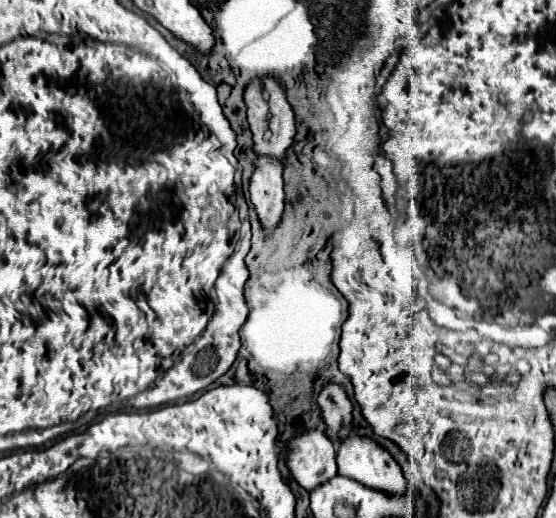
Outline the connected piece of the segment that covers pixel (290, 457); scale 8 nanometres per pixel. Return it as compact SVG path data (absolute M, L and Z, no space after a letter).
M308 429L286 443L286 465L292 477L312 491L336 475L336 449L322 429Z

